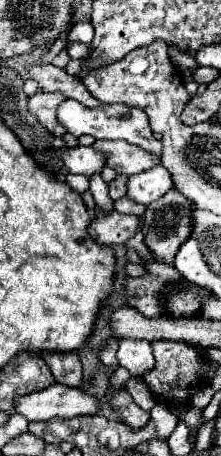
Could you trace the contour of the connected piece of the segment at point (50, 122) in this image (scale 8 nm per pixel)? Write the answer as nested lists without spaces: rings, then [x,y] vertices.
[[[35,93],[33,97],[29,97],[29,111],[33,115],[37,115],[37,119],[41,121],[41,125],[49,133],[63,135],[65,133],[65,127],[57,119],[57,107],[65,99],[67,97],[63,93]]]

